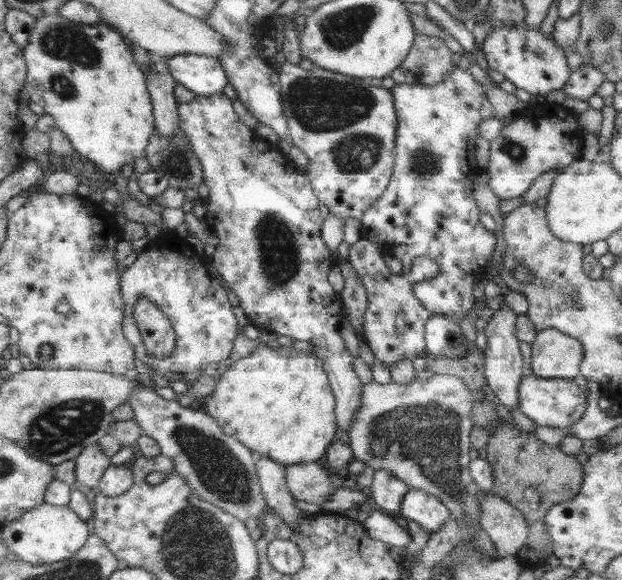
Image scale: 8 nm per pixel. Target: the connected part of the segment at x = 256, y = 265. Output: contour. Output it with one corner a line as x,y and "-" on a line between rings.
219,92
219,94
207,95
196,95
190,103
179,102
179,118
180,128
187,133
189,141
191,141
191,147
197,154
197,157
201,159
201,163
204,169
204,184
209,188
209,194
205,205
207,210
211,214
207,214
207,224
213,226
213,230
216,233
218,244
215,246
215,252
213,254
213,264
218,270
219,274
227,282
231,290
238,296
240,300
240,307
244,310
245,316
248,318
249,323
257,325
259,329
265,330
267,333
276,332
279,335
289,336
292,340
305,340
310,341
315,346
315,357
323,359
325,362
326,372
328,372
328,378
334,393
336,394
336,416
340,433
347,434
353,427
355,417
360,412
360,409
364,406
364,385
361,384
359,376
355,374
353,370
353,356
345,348
345,342
339,334
339,326
341,326
341,310
343,310
343,296
339,296
331,282
329,282
329,272
333,268
333,260
331,260
331,250
329,246
323,240
322,228
324,225
323,212
319,210
319,206
322,205
319,195
315,193
315,187
311,183
311,179
307,177
307,174
300,174
298,167
290,161
288,156
277,147
276,143
270,143
267,139
260,137
255,133
255,130
246,126
237,112
235,112
235,106
233,106
233,100
229,96

